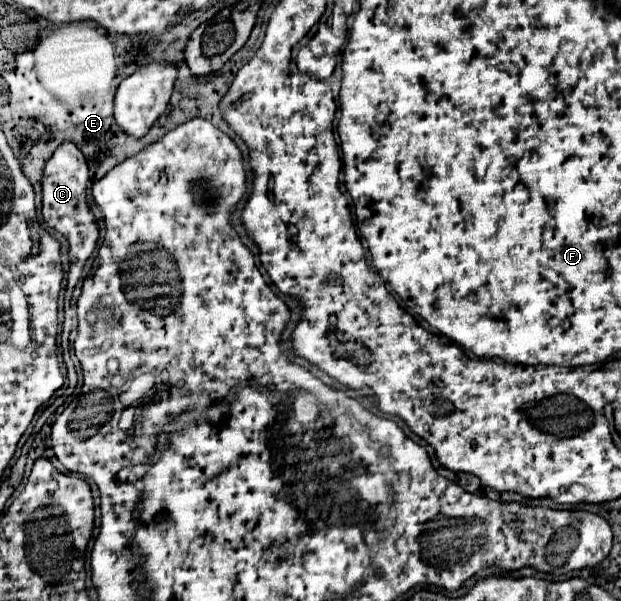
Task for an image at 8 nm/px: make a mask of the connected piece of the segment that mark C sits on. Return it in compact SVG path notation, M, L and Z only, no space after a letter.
M72 142L60 144L44 168L42 216L44 216L44 222L48 226L52 226L56 232L62 230L62 234L70 242L70 272L68 272L66 294L70 294L74 290L74 286L80 278L82 266L86 264L86 260L90 258L90 254L94 252L96 242L98 242L98 220L90 212L88 200L86 200L86 184L88 182L90 182L90 172L88 172L84 154Z

